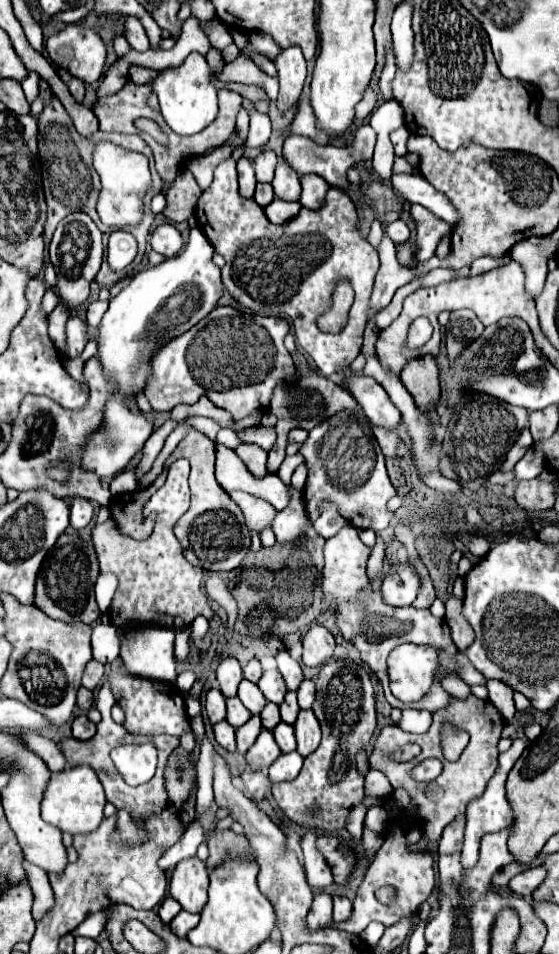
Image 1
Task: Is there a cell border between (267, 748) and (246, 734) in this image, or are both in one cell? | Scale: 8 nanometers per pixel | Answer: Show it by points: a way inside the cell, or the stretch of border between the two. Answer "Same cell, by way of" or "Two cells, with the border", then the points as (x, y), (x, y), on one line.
Two cells, with the border (244, 755), (257, 740), (262, 728)

